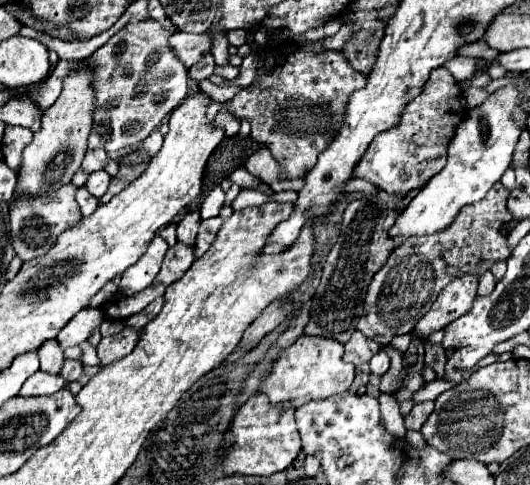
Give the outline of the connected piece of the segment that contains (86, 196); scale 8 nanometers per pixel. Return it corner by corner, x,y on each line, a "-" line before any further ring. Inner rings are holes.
78,187
78,191
76,191
76,201
78,201
78,205
80,205
80,211
82,211
82,215
92,215
94,211
96,211
96,207
100,205
100,201
96,199
96,197
92,197
88,191
86,191
86,187

